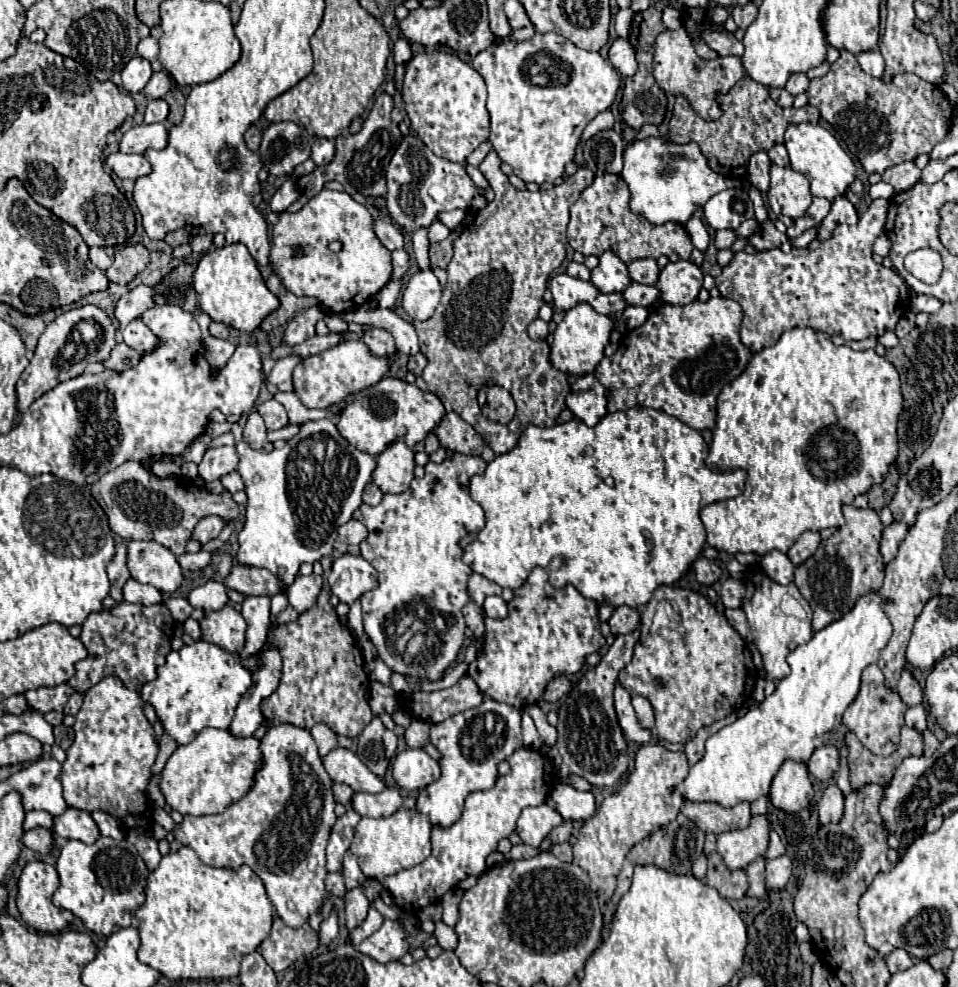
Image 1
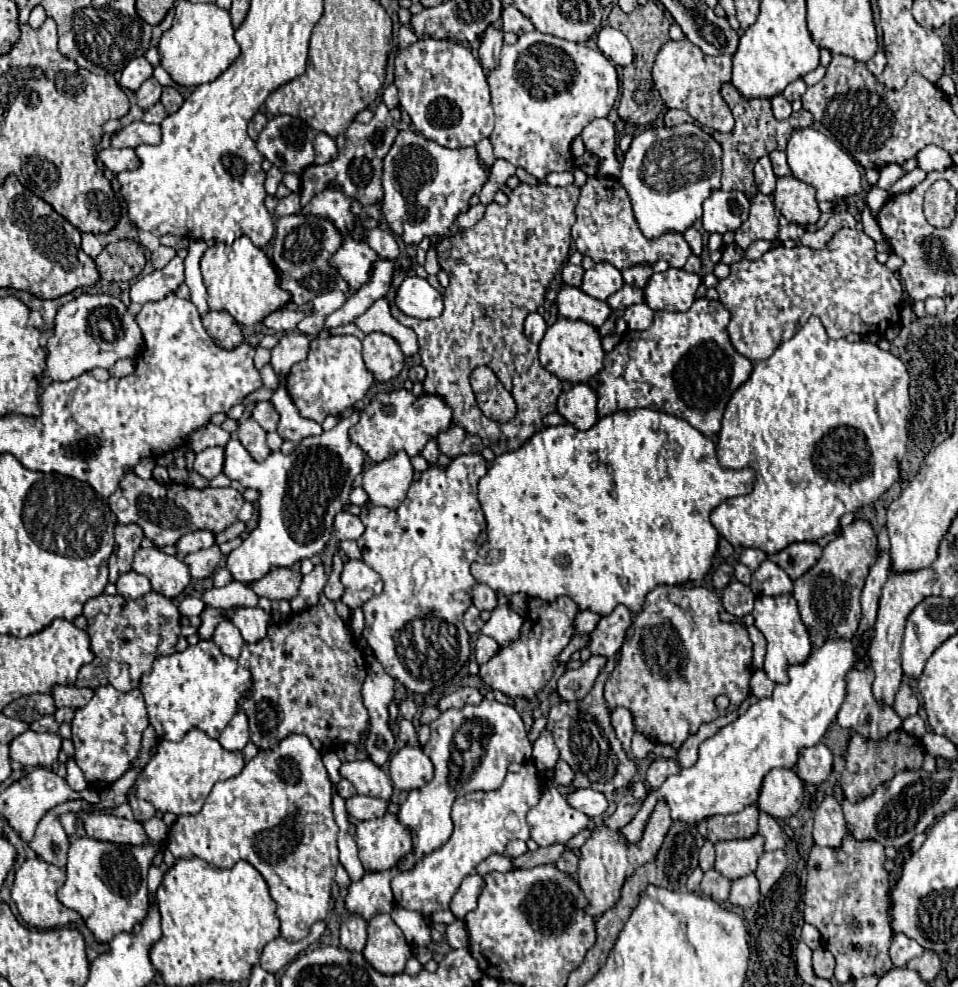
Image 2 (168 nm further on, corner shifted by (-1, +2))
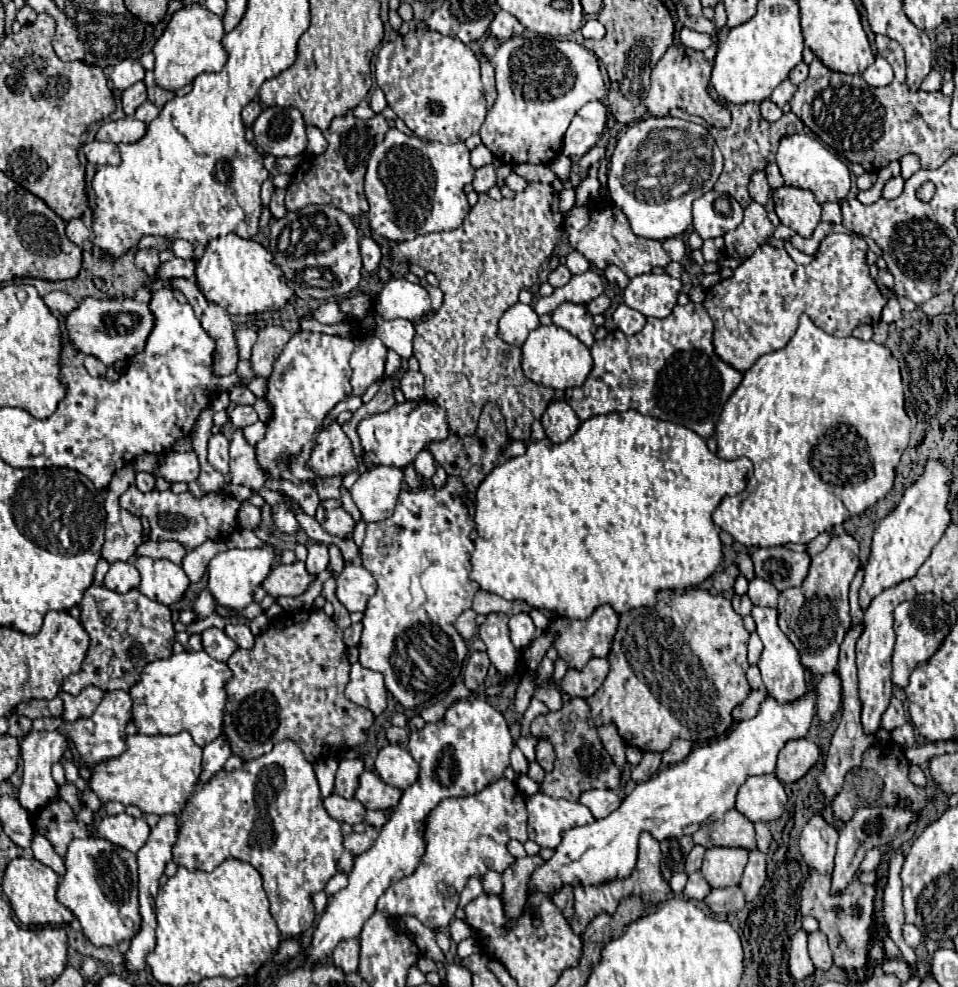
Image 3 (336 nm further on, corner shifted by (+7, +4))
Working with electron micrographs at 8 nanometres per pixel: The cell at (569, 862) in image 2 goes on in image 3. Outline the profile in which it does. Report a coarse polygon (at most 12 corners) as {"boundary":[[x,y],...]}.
{"boundary":[[563,886],[553,904],[571,922],[573,918],[573,888]]}

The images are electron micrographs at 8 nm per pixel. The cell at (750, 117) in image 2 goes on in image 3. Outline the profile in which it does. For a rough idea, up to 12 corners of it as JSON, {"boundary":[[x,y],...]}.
{"boundary":[[727,104],[733,122],[713,130],[725,168],[715,190],[743,208],[753,172],[775,162],[781,122],[771,124],[759,104]]}

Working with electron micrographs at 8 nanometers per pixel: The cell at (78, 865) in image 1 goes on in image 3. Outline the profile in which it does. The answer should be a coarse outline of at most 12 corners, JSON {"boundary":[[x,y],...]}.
{"boundary":[[73,840],[57,900],[97,948],[139,932],[137,858]]}

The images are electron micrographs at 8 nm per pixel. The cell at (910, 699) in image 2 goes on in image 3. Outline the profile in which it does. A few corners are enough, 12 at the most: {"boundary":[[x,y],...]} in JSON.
{"boundary":[[891,698],[881,728],[891,730],[907,722],[903,702]]}

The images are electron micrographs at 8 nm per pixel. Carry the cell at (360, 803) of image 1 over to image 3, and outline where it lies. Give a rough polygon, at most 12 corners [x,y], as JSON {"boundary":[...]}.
{"boundary":[[339,794],[323,798],[323,806],[337,822],[365,820],[365,806]]}

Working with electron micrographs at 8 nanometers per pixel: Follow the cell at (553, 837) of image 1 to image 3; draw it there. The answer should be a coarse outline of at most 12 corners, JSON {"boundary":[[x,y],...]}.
{"boundary":[[519,858],[503,872],[507,928],[523,914],[529,876],[543,860]]}

